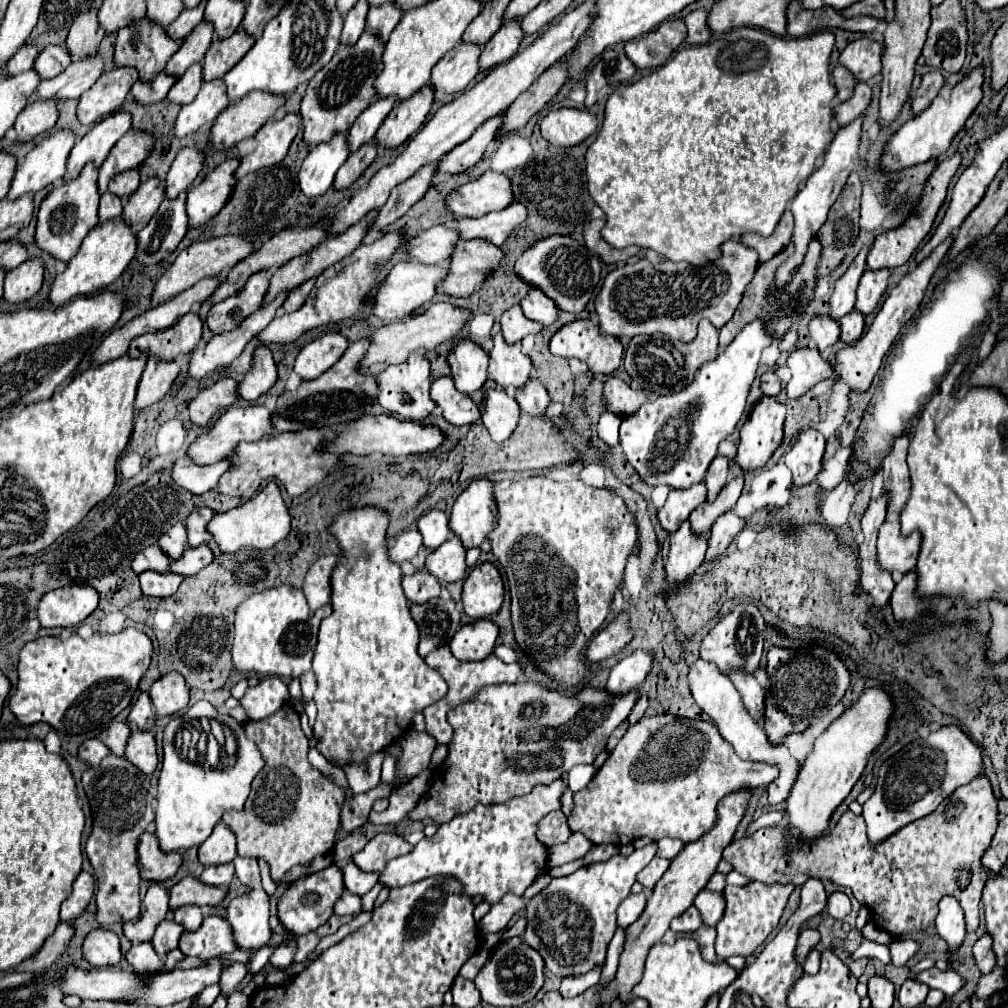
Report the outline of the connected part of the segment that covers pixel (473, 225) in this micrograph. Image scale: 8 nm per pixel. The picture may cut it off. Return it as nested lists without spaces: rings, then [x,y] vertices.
[[[513,203],[497,213],[487,213],[477,219],[457,219],[457,233],[461,239],[485,239],[487,243],[501,245],[513,233],[515,227],[519,227],[527,217],[527,211],[523,205]]]

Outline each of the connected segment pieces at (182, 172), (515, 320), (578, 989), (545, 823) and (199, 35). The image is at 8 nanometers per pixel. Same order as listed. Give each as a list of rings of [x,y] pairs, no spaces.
[[[183,147],[177,153],[165,179],[165,193],[169,199],[175,199],[181,191],[185,191],[195,181],[195,177],[203,169],[203,159],[205,153],[199,151],[197,147]]]
[[[515,305],[513,309],[507,309],[507,311],[501,315],[501,321],[499,321],[499,323],[501,323],[501,333],[503,333],[503,337],[505,337],[507,343],[517,343],[517,341],[521,341],[525,335],[529,335],[529,333],[539,333],[539,331],[543,329],[541,323],[529,321],[529,319],[523,315],[523,311],[521,311],[519,305]]]
[[[593,969],[589,971],[587,975],[577,975],[577,977],[565,977],[561,981],[561,987],[559,987],[559,993],[563,997],[577,997],[581,993],[585,993],[589,987],[595,987],[599,983],[599,973],[601,969]]]
[[[551,811],[549,815],[545,815],[545,819],[541,819],[541,823],[537,823],[537,839],[547,847],[565,843],[569,837],[571,831],[567,827],[567,817],[563,815],[563,811]]]
[[[201,21],[183,41],[179,51],[169,59],[165,71],[169,75],[181,77],[185,69],[197,61],[203,61],[203,55],[207,53],[213,39],[213,25],[207,21]]]

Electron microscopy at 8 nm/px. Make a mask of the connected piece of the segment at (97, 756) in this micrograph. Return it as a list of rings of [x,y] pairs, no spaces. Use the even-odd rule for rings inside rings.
[[[85,739],[85,741],[81,743],[77,755],[79,755],[79,759],[83,759],[85,763],[97,767],[97,765],[101,763],[101,759],[103,759],[105,755],[109,755],[109,751],[107,751],[107,747],[103,747],[101,741],[97,741],[97,739]]]

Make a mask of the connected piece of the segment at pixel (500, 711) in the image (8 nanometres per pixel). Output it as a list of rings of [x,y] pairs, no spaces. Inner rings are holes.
[[[521,681],[521,683],[513,683],[513,685],[499,683],[499,685],[493,685],[493,687],[481,687],[481,691],[479,691],[473,699],[469,699],[469,701],[457,705],[453,711],[449,711],[447,719],[449,719],[449,725],[453,727],[453,739],[451,739],[451,743],[449,743],[449,755],[447,755],[447,759],[435,769],[435,777],[431,777],[429,791],[425,791],[425,793],[419,797],[419,801],[415,803],[415,807],[407,813],[407,819],[421,821],[421,819],[429,817],[429,819],[433,819],[437,825],[441,825],[441,823],[451,821],[451,819],[453,819],[455,815],[459,815],[459,813],[471,811],[471,809],[473,809],[475,805],[479,805],[479,803],[481,803],[481,805],[505,803],[505,801],[509,801],[509,799],[513,799],[513,797],[527,795],[527,791],[531,791],[537,783],[553,783],[555,779],[561,777],[561,773],[569,771],[571,767],[575,767],[575,765],[579,765],[579,763],[593,763],[595,757],[605,751],[605,745],[607,745],[607,739],[609,739],[611,731],[613,731],[615,727],[619,727],[619,725],[627,719],[627,715],[631,713],[633,705],[637,703],[637,699],[639,699],[639,689],[627,691],[625,695],[609,695],[605,689],[585,687],[583,691],[579,691],[579,697],[567,697],[565,693],[559,693],[559,691],[553,691],[553,689],[549,689],[549,687],[541,685],[541,683],[529,683],[529,681]]]

